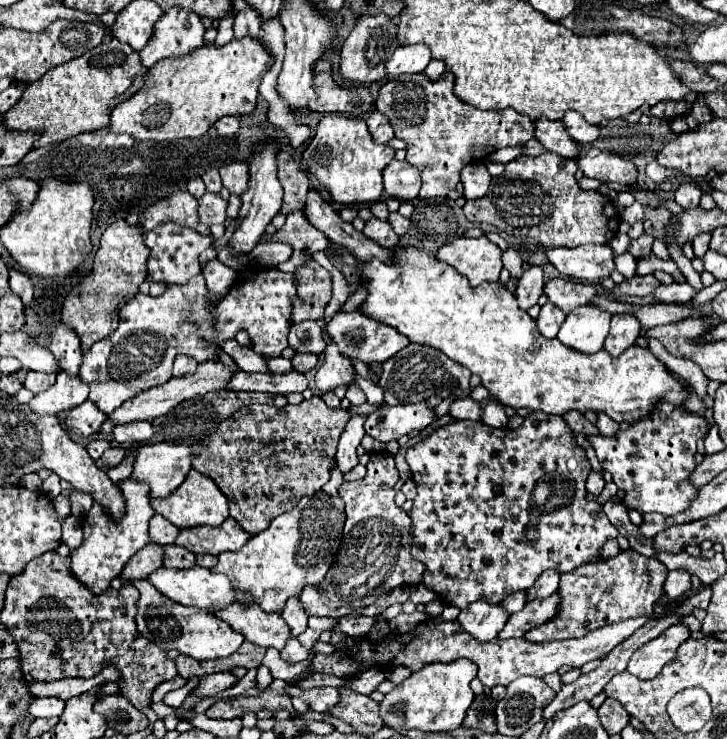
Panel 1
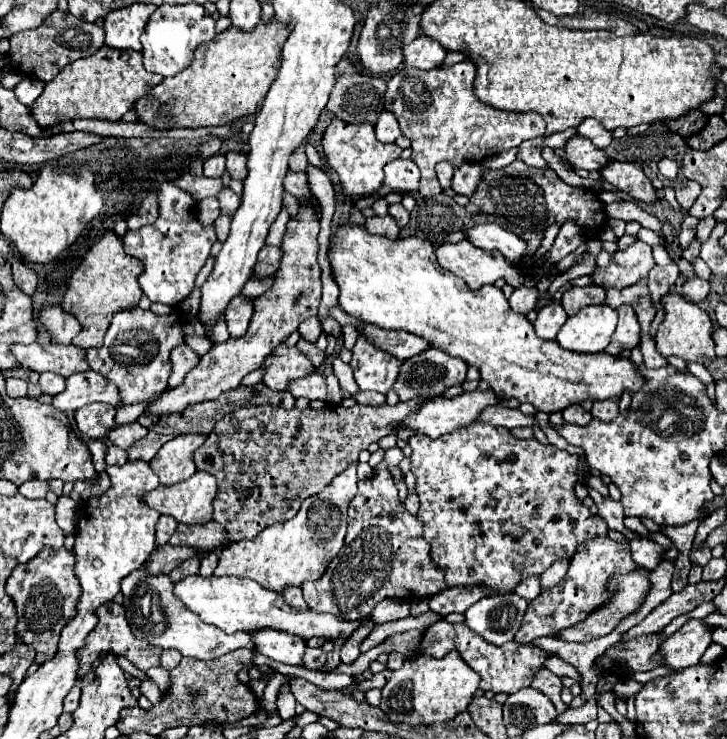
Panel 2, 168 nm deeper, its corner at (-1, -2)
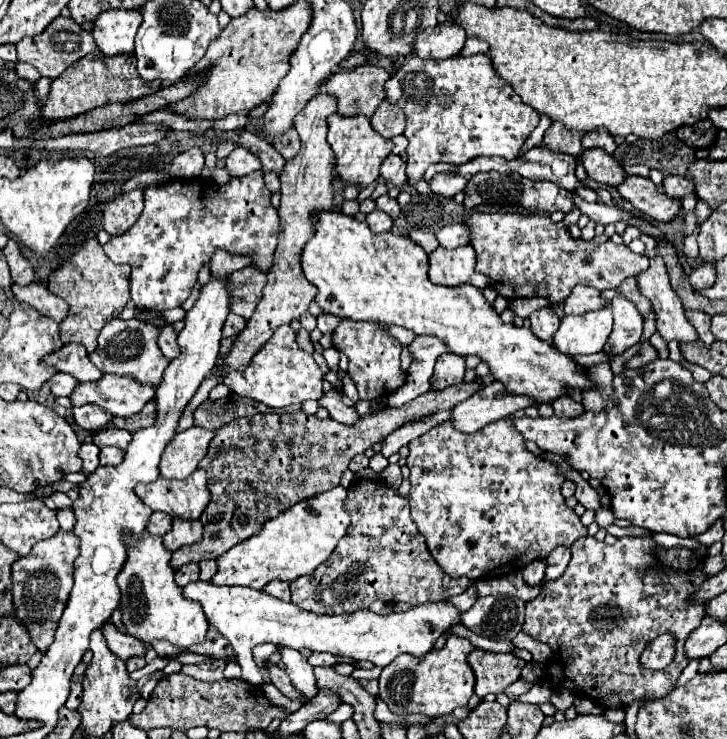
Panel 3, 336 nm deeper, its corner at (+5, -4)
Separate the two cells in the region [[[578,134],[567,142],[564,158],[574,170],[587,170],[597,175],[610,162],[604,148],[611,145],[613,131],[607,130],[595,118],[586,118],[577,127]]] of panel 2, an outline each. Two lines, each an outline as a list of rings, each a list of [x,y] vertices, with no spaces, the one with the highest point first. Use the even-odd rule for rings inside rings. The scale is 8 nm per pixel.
[[[586,118],[577,127],[578,134],[591,140],[595,147],[599,149],[607,148],[611,145],[613,138],[613,131],[607,130],[600,122],[595,118]]]
[[[576,134],[567,142],[564,158],[574,170],[587,170],[591,175],[597,175],[610,162],[604,149],[595,147],[591,140]]]

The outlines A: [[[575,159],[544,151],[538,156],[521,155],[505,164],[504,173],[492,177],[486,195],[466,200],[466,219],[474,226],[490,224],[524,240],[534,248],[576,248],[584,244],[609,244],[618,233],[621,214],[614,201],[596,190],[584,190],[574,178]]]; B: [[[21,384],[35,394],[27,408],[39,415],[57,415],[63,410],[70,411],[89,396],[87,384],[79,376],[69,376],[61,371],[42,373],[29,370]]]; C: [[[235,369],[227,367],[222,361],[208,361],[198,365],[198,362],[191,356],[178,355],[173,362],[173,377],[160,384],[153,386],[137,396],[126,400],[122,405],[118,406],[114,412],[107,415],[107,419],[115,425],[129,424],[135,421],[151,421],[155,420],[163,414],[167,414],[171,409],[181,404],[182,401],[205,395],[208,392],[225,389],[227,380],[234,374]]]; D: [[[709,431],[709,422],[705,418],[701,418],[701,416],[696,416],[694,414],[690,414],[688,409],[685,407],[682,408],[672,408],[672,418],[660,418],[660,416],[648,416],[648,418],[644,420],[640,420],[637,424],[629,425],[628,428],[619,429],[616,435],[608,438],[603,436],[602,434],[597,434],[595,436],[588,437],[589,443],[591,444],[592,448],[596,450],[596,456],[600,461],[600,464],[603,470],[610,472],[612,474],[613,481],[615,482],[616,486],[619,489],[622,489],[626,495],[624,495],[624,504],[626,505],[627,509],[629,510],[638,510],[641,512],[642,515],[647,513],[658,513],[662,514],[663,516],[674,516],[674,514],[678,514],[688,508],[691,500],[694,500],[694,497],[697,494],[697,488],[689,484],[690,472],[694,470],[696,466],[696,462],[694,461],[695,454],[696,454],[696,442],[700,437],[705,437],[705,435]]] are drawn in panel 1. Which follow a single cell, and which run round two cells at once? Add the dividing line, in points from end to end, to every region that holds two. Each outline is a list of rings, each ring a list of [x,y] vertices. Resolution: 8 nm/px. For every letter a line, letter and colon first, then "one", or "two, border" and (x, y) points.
A: one
B: two, border (57, 373), (56, 378), (49, 386), (35, 394)
C: two, border (199, 365), (192, 373), (173, 377)
D: one

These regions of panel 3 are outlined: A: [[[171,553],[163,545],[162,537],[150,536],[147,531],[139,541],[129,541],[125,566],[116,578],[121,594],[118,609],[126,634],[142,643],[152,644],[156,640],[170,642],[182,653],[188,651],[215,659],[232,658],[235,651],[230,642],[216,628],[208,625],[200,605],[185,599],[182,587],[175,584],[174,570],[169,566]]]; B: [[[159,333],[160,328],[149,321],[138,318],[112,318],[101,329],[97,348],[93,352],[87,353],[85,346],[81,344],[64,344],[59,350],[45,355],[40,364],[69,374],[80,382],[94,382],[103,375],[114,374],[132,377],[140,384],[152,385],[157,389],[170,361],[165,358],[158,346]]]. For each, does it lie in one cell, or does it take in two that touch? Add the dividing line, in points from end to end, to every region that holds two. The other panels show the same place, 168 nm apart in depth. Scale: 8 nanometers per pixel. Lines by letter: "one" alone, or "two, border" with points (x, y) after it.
A: two, border (209, 626), (205, 632), (204, 639), (186, 650)
B: two, border (88, 353), (88, 359), (104, 374)

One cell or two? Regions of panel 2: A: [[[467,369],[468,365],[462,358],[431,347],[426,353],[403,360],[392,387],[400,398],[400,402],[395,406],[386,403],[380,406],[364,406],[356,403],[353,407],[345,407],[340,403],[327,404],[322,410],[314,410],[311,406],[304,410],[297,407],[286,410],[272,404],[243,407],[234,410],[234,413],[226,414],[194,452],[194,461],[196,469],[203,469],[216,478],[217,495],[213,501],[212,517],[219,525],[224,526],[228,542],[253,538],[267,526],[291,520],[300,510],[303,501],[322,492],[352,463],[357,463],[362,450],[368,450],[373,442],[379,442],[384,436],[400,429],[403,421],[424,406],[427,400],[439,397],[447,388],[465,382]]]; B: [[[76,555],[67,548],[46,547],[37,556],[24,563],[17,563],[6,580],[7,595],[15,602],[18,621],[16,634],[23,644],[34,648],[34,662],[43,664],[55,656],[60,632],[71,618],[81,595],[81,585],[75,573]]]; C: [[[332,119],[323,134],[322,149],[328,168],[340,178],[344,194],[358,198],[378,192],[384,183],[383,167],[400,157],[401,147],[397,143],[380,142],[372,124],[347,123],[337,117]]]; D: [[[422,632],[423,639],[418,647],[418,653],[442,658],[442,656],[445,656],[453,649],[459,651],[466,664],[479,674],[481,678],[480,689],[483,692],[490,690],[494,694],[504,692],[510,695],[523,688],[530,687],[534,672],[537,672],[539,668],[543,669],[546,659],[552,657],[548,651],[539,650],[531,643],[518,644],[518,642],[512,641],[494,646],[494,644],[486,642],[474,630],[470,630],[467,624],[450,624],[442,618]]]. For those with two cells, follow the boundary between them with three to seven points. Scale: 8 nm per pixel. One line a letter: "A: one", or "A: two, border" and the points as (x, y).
A: two, border (430, 398), (428, 396), (412, 397), (400, 401)
B: one
C: one
D: one

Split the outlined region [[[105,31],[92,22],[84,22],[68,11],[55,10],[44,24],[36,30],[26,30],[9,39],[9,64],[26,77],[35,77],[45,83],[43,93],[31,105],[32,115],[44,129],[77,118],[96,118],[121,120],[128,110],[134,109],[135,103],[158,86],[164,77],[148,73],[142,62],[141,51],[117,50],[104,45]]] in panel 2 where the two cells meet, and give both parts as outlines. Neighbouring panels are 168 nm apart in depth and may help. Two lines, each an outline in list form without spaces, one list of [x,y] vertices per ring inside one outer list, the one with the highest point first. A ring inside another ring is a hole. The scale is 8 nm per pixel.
[[[55,10],[40,28],[23,31],[8,40],[11,47],[8,52],[9,64],[12,70],[47,83],[71,62],[95,54],[104,46],[104,39],[105,31],[97,24],[84,22],[68,11]]]
[[[104,45],[95,54],[62,68],[53,80],[45,83],[43,93],[30,108],[36,122],[44,129],[77,118],[121,120],[140,98],[163,80],[164,77],[145,70],[141,51],[117,50]]]

